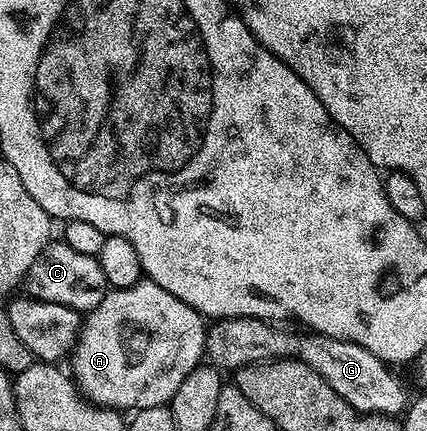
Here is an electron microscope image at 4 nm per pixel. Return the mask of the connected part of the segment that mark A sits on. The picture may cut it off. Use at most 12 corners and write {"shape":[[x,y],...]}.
{"shape":[[148,280],[84,315],[71,377],[94,406],[164,406],[206,319]]}

